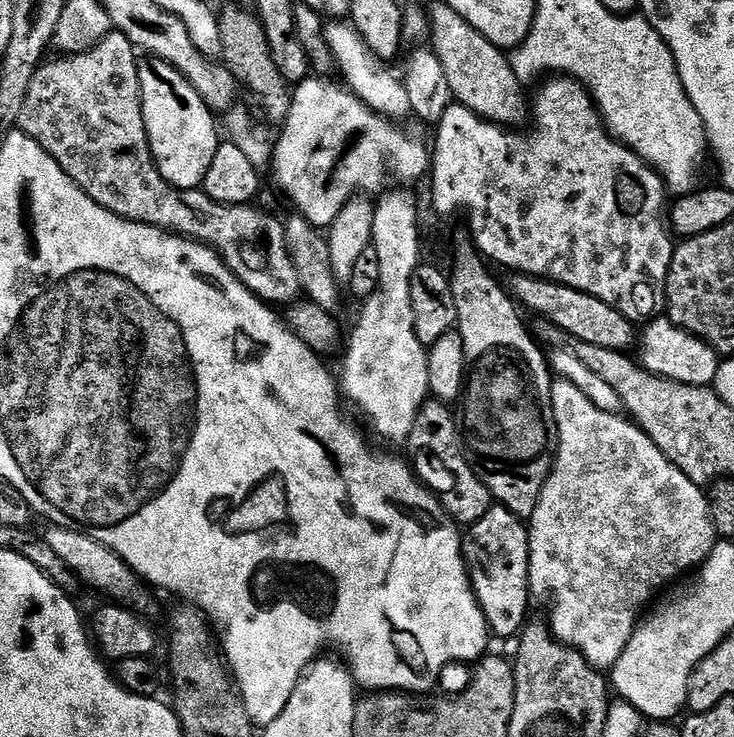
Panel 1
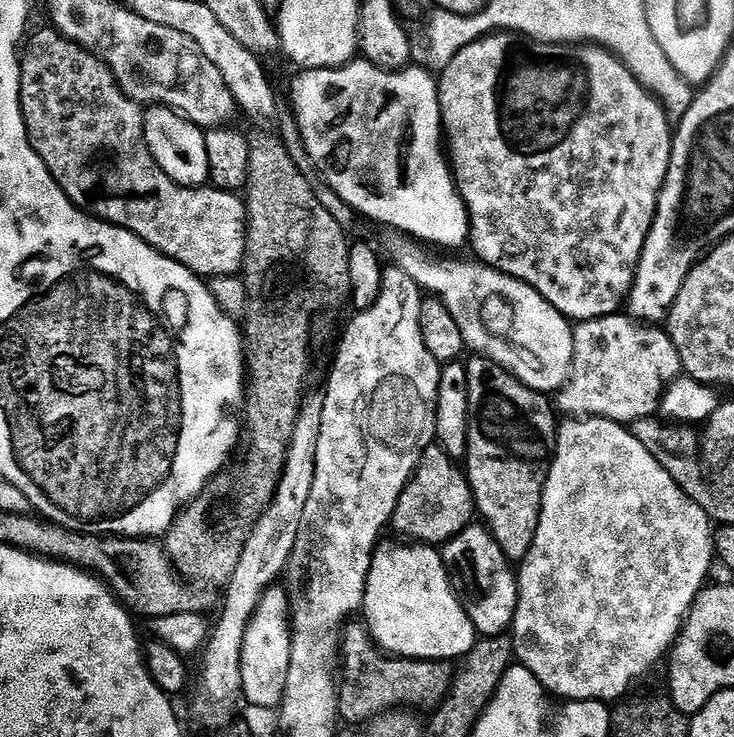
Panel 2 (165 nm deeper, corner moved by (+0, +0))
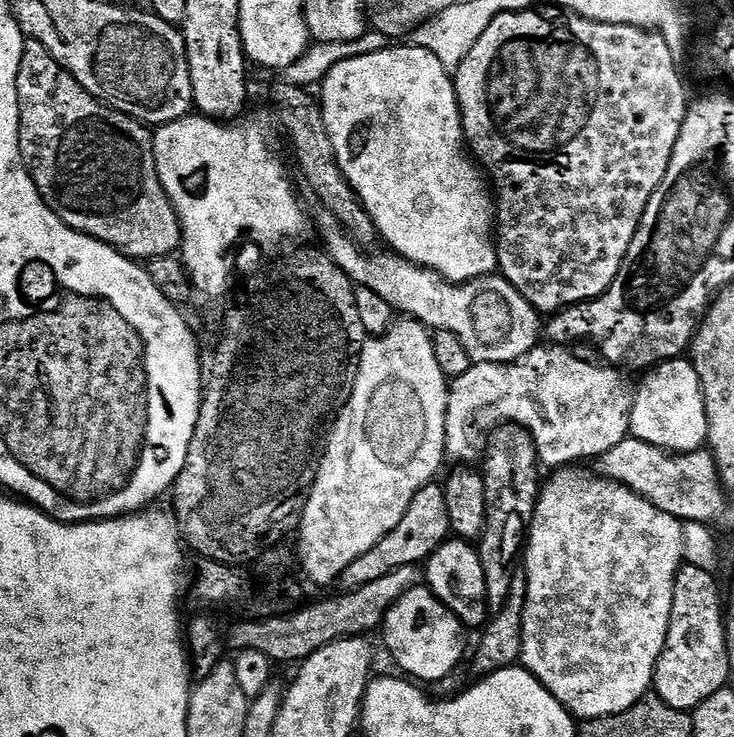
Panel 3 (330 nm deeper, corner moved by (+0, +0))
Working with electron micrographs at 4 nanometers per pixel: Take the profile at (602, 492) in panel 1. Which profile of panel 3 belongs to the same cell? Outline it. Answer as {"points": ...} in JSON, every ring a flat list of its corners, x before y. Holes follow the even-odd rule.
{"points":[[564,466,553,471,552,481,543,485,540,499,536,501,536,513,532,515,532,527,526,537,526,547,522,552,522,571,526,578,526,598,522,618,522,650,519,663,532,673,534,679,558,702,567,708,573,717,581,721,593,720,599,716,613,716,630,710,640,697,653,687,656,674,656,660,666,640,670,614,674,604,674,582,676,573,685,563,685,525,676,517,663,512,651,504,647,498,632,492,627,485,607,478,603,474,587,472,584,466]]}

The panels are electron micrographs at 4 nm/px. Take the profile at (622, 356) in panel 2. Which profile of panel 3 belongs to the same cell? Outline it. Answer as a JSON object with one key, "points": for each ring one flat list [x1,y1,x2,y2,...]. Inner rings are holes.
{"points":[[537,346,525,356,508,364,473,363,466,374,455,377,448,390,448,409,444,426,444,450,456,462,476,462,486,448,486,434,504,425,525,428,536,444,541,465,556,470,575,462,588,462,591,456,601,458,612,447,630,436,628,423,632,411,633,385,615,366,599,368,588,360,579,360,564,346]]}

